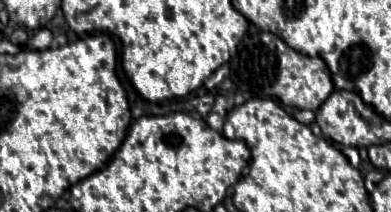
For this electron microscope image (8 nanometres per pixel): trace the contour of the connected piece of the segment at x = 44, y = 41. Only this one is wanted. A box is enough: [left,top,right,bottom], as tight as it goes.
[26,28,52,50]

